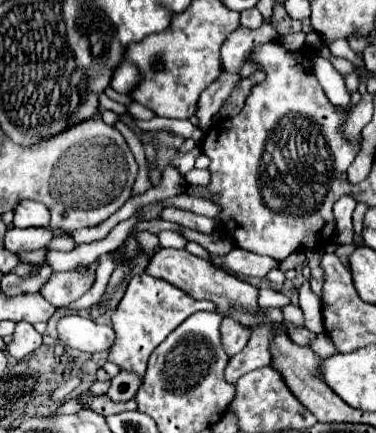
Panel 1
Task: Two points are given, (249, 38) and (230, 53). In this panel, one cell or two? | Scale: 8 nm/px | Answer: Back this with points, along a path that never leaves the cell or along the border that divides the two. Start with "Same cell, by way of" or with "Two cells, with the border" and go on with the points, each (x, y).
Same cell, by way of (240, 49)

